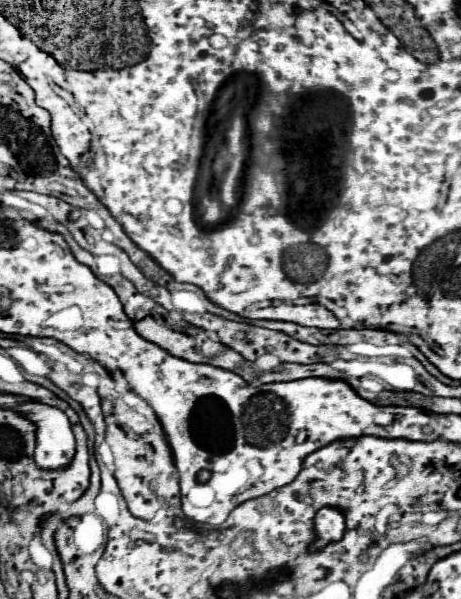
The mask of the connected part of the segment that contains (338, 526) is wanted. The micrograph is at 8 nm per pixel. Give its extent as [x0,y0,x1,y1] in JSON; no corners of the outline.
[310,506,346,550]

